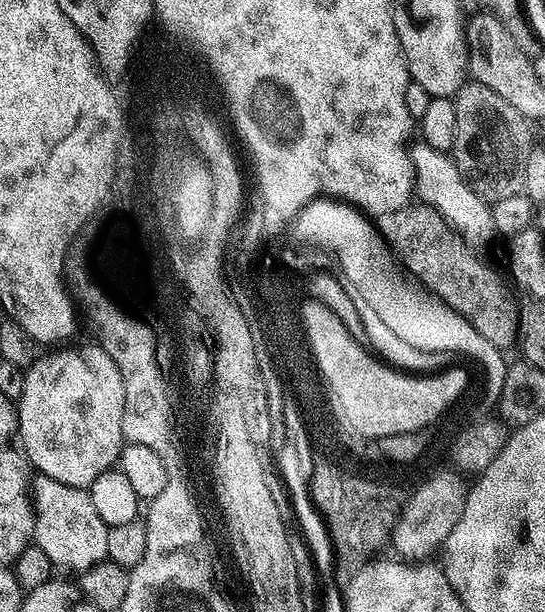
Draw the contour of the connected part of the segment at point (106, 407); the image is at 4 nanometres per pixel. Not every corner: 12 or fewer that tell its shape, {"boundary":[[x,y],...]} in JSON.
{"boundary":[[102,349],[25,369],[29,465],[87,489],[119,461],[125,383]]}

